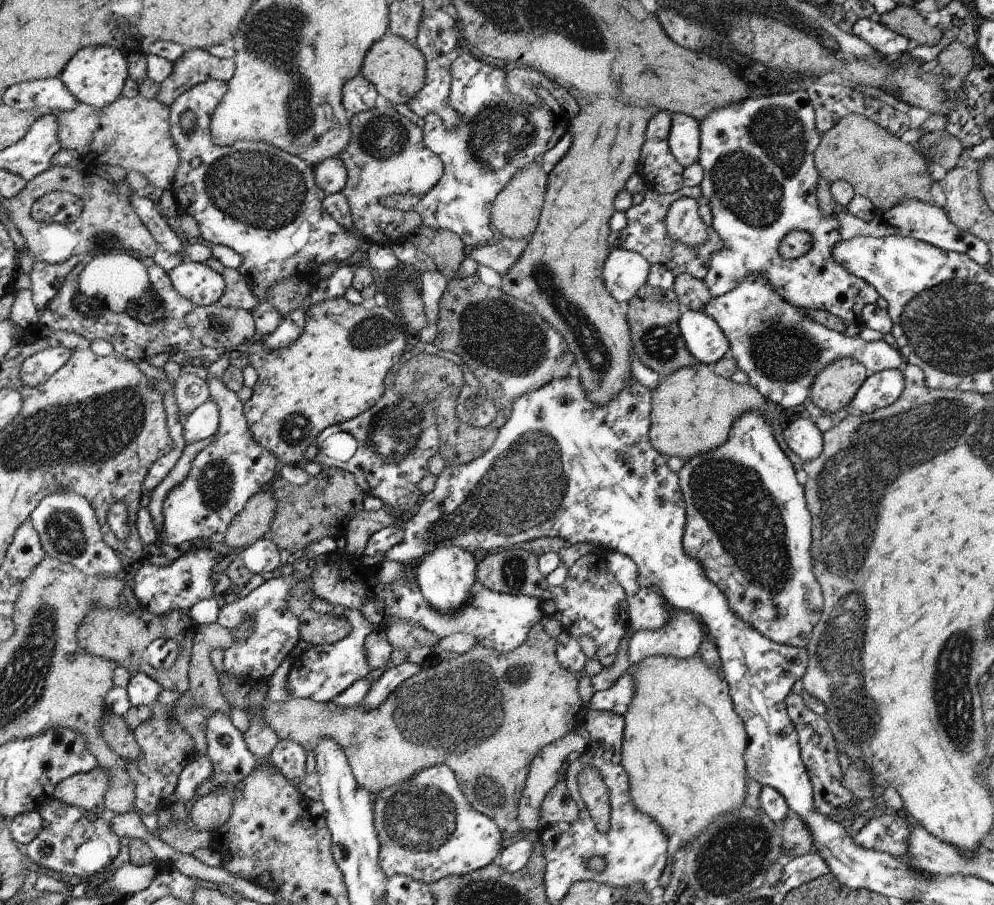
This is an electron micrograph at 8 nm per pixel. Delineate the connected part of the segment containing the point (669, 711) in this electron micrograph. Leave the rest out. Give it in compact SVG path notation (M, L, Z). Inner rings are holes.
M697 653L692 658L672 658L672 656L648 656L644 662L638 662L632 666L632 676L634 676L634 692L633 703L630 704L630 710L624 714L625 729L624 739L621 745L621 765L624 766L625 772L629 776L630 783L630 800L642 814L648 814L652 820L657 821L670 836L677 834L680 837L682 846L688 846L692 840L698 840L698 836L710 828L714 822L714 818L724 816L726 812L732 812L734 808L740 808L744 804L744 796L746 796L746 780L744 780L744 750L748 750L749 736L746 733L744 722L740 720L740 716L734 711L732 698L729 694L729 684L725 680L723 670L710 668L705 660L700 658Z

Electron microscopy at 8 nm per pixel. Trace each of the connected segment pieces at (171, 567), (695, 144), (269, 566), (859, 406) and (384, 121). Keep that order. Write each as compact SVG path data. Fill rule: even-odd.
M198 542L188 554L182 554L164 568L142 563L135 573L132 591L140 607L151 614L168 614L174 610L187 612L194 604L215 596L212 568L217 565L216 562L218 554L215 554L209 546Z
M670 114L673 118L668 144L676 162L688 168L700 159L701 124L686 114Z
M261 539L240 552L238 559L242 562L244 573L268 576L280 566L280 550L269 539Z
M890 368L872 373L849 406L863 414L892 406L905 391L905 384L902 369Z
M389 104L380 106L380 108L370 108L368 112L360 112L356 116L352 116L350 120L352 125L353 139L350 140L349 147L346 148L339 158L346 166L346 186L341 191L346 196L354 227L369 242L374 244L394 245L394 230L402 230L402 226L406 228L416 228L422 224L422 220L414 220L412 212L404 212L386 206L384 201L392 196L400 196L400 194L410 194L410 196L424 196L428 194L432 188L436 187L438 182L444 175L444 162L441 158L429 148L424 146L425 140L422 140L422 130L416 124L412 124L408 118L404 118L402 114L398 114Z

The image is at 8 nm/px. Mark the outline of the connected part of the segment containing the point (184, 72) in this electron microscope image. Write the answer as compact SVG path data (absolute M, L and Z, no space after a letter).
M206 49L186 50L181 59L172 63L172 75L160 84L156 100L172 106L186 90L206 80L229 82L236 72L233 59L221 59Z

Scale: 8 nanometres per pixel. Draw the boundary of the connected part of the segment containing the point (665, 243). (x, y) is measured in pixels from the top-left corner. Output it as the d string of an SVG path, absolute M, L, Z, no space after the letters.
M699 186L696 187L683 187L680 191L674 192L674 194L660 194L652 189L646 190L646 196L642 200L641 204L632 206L625 214L628 218L628 226L620 232L620 244L621 249L638 252L650 265L658 264L668 268L675 276L678 274L692 274L695 278L704 279L706 272L709 272L710 256L718 250L722 250L722 240L718 234L714 231L712 226L706 225L706 234L708 234L708 240L696 248L690 248L690 246L684 246L676 240L671 240L666 237L666 216L669 215L670 207L676 200L680 198L692 198L696 200L700 212L706 212L706 222L710 224L710 208L702 197L702 192Z

